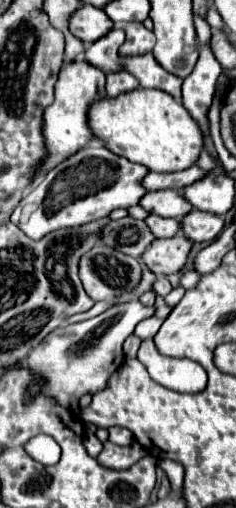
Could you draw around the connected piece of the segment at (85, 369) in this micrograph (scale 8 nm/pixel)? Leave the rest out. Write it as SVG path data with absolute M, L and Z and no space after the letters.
M129 302L111 306L99 316L85 320L81 324L69 324L55 328L27 358L33 372L41 378L41 390L53 396L65 408L77 410L79 398L83 394L95 394L103 390L107 384L107 376L119 368L123 362L123 342L133 334L135 326L151 318L155 314L155 306L143 306L141 302Z

